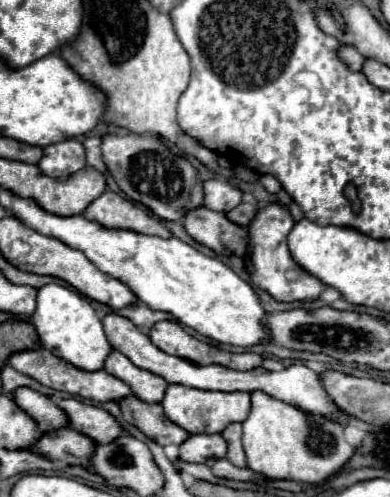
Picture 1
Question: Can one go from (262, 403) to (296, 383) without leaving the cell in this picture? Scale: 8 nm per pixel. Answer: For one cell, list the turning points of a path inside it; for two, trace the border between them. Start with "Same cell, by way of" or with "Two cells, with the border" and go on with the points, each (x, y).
Two cells, with the border (251, 395), (252, 392), (264, 392), (264, 394), (276, 398), (276, 400), (281, 400), (286, 404), (301, 408), (304, 412), (314, 413), (335, 422)

